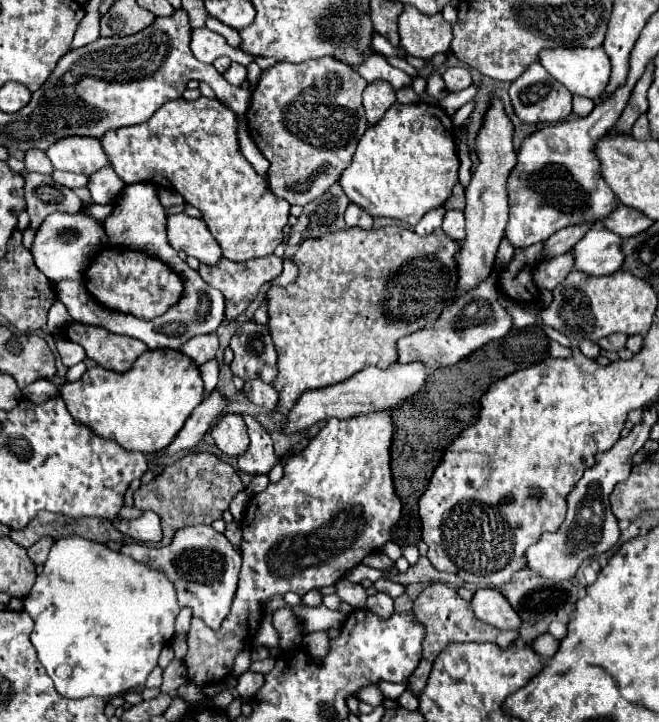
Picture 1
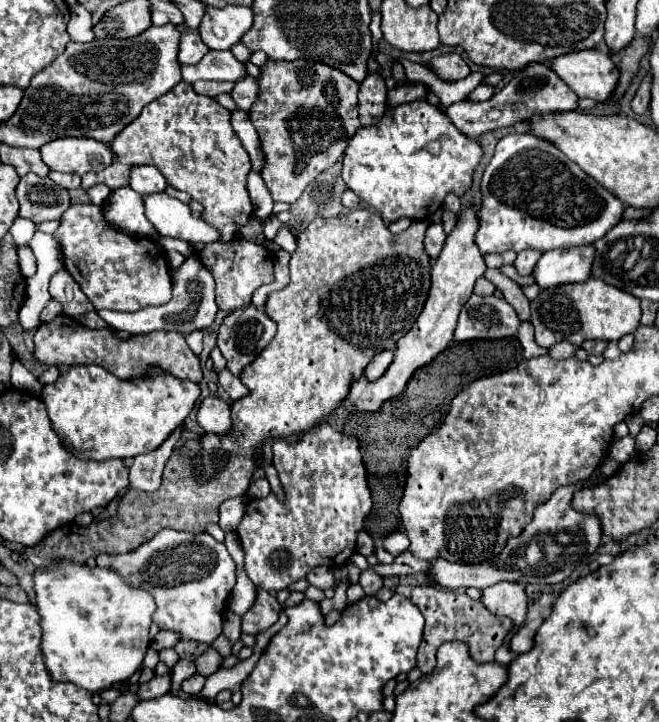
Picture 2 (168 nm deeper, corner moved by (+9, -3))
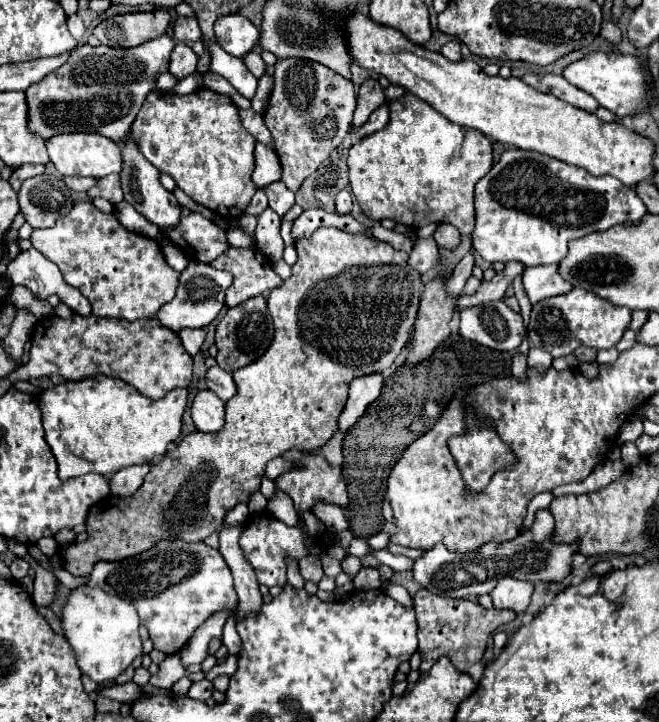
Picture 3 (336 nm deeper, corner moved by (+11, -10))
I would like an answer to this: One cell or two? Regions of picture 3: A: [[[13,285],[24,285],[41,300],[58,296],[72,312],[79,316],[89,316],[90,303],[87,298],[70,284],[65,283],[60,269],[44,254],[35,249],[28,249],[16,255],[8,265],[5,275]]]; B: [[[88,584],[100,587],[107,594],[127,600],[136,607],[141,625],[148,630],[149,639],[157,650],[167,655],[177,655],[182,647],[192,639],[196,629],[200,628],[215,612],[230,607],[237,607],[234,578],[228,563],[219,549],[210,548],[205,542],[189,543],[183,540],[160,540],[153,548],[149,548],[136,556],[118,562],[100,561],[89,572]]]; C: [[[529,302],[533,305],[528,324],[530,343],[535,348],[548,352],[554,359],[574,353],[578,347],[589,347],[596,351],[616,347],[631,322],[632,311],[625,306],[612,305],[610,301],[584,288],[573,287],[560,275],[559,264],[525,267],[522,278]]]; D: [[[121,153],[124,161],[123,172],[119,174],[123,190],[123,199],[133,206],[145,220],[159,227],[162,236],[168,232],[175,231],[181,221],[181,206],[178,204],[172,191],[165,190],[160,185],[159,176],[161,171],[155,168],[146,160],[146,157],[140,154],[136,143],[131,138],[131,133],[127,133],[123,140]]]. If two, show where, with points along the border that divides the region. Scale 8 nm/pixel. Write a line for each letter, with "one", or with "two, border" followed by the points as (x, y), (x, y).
A: one
B: one
C: two, border (573, 289), (559, 295), (541, 299), (533, 305)
D: one

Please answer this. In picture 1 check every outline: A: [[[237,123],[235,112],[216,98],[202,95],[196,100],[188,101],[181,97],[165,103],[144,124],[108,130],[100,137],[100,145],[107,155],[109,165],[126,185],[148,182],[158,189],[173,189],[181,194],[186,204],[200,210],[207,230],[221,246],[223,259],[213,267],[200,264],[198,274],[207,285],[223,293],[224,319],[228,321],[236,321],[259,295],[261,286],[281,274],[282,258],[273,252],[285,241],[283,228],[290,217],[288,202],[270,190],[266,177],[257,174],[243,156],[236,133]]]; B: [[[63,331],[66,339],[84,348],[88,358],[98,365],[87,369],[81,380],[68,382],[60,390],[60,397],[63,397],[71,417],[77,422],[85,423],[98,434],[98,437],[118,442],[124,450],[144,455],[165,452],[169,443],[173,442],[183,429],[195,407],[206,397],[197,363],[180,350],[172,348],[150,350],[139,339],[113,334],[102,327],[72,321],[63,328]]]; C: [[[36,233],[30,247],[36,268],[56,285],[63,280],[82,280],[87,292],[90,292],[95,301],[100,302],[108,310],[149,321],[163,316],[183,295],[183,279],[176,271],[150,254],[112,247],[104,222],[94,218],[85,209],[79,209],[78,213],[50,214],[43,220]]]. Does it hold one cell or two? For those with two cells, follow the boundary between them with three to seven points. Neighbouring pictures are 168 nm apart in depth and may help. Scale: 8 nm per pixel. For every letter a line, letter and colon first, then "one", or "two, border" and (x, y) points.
A: two, border (272, 254), (254, 257), (246, 261), (232, 261), (223, 257)
B: two, border (148, 349), (143, 351), (130, 367), (124, 371), (116, 371), (98, 366)
C: two, border (111, 247), (102, 248), (94, 256), (83, 271), (82, 279)

